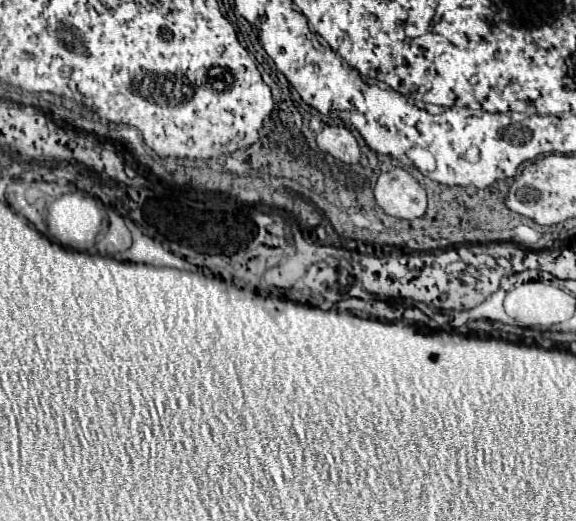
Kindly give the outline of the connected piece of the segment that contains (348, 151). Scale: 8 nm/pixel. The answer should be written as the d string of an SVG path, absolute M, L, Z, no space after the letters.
M326 126L318 136L316 144L322 152L332 154L336 160L354 164L360 158L360 148L352 132L344 126Z

